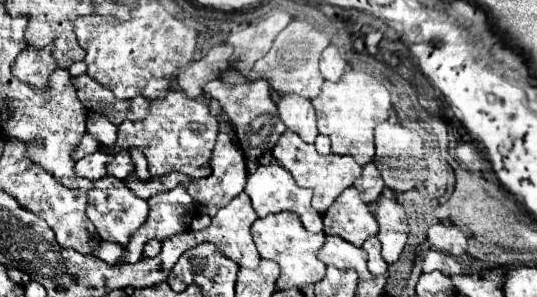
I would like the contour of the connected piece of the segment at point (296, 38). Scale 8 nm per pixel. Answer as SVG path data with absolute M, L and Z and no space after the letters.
M293 19L275 39L273 47L265 57L261 57L249 73L249 79L267 79L275 91L283 93L299 93L307 99L313 99L321 91L321 83L325 81L319 71L319 57L323 49L329 45L329 37L313 23L303 19Z

